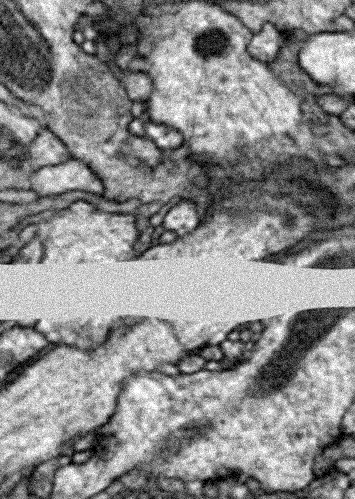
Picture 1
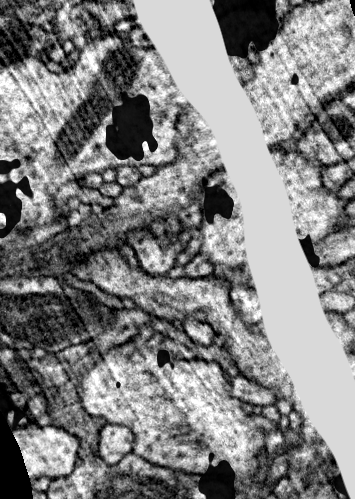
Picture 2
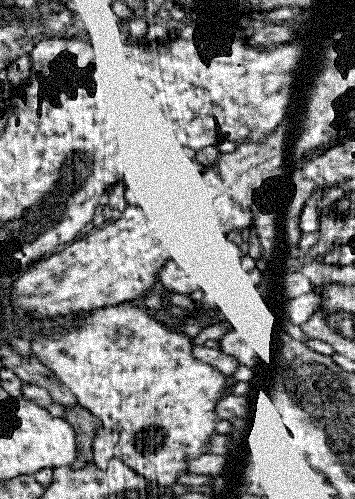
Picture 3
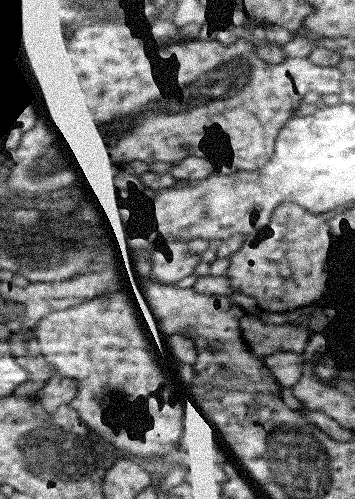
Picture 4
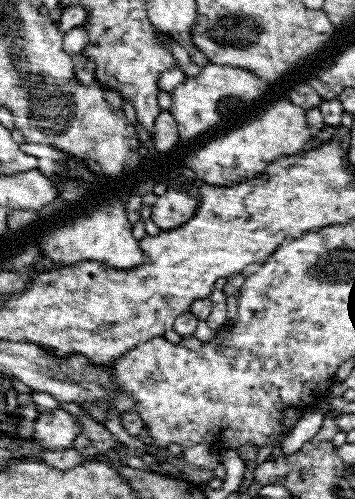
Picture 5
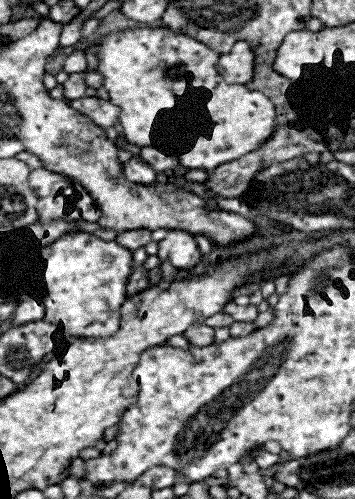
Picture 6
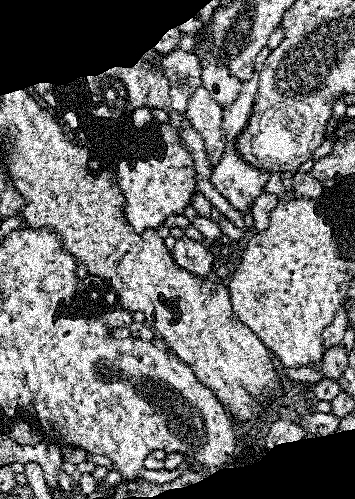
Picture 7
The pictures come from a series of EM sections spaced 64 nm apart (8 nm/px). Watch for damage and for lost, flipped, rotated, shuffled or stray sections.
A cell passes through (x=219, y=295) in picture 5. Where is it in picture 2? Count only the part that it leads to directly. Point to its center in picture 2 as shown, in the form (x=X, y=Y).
(x=86, y=195)

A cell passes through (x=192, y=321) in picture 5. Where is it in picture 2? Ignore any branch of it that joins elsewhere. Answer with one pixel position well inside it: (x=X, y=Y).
(x=128, y=174)

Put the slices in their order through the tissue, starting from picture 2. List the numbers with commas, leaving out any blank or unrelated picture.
2, 6, 4, 1, 3, 7, 5

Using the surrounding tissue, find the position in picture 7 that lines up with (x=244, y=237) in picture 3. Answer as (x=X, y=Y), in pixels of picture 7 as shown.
(x=164, y=233)

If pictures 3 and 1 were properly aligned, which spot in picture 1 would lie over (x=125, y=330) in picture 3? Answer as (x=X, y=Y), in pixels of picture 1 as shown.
(x=240, y=155)

